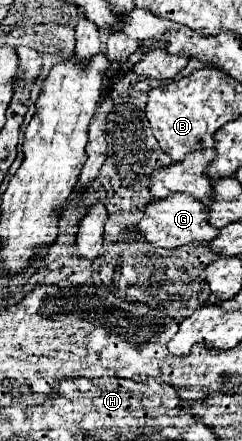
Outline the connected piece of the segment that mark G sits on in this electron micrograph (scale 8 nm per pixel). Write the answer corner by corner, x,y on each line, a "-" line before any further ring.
176,194
176,196
164,198
164,200
156,200
154,204
150,204
146,208
146,214
140,222
140,236
160,248
180,248
180,246
188,246
192,242
208,244
210,240
214,240
214,236
218,236
218,230
214,226
210,226
206,208
208,206
204,202
196,200
190,194

